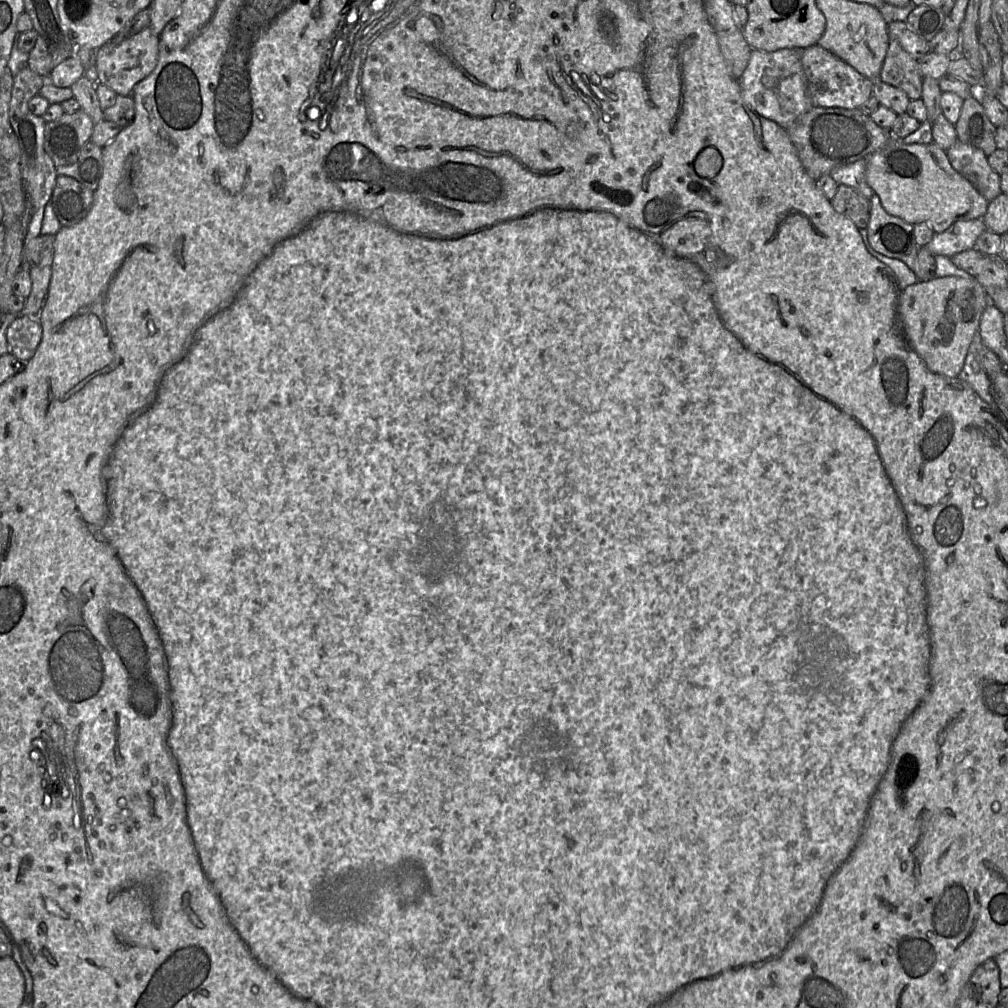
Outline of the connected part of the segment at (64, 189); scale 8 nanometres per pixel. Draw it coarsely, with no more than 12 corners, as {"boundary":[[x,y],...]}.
{"boundary":[[57,176],[50,203],[63,227],[89,213],[94,192]]}

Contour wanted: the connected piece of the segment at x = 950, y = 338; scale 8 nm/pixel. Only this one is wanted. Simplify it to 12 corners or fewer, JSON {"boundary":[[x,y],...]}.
{"boundary":[[974,276],[900,291],[906,341],[956,378],[990,303]]}

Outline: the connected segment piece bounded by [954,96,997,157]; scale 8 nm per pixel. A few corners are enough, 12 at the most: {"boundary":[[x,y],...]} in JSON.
{"boundary":[[973,96],[954,126],[959,141],[987,157],[997,127]]}

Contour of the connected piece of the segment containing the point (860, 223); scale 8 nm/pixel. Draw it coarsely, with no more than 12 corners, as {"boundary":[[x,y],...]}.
{"boundary":[[838,185],[830,202],[858,229],[867,229],[870,204],[858,190]]}

